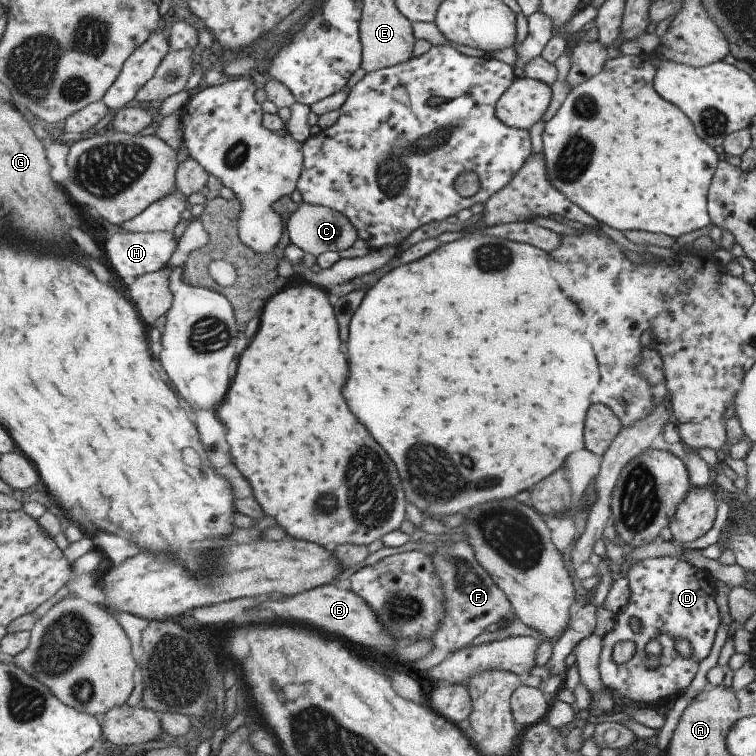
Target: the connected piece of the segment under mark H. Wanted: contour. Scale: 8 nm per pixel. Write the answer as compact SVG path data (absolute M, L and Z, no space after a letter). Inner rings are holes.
M117 232L104 244L105 253L115 272L130 285L137 276L162 271L177 250L177 241L172 232Z

